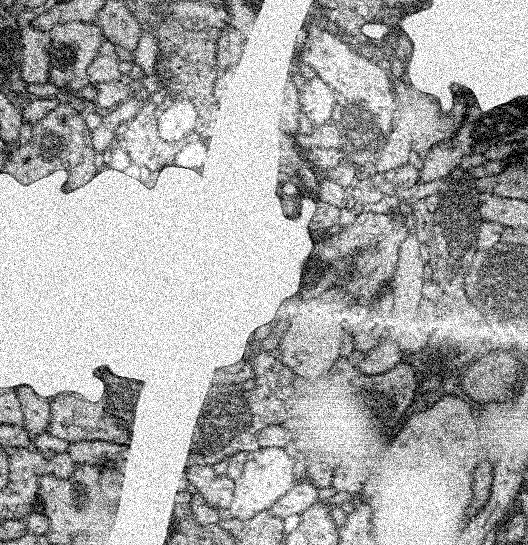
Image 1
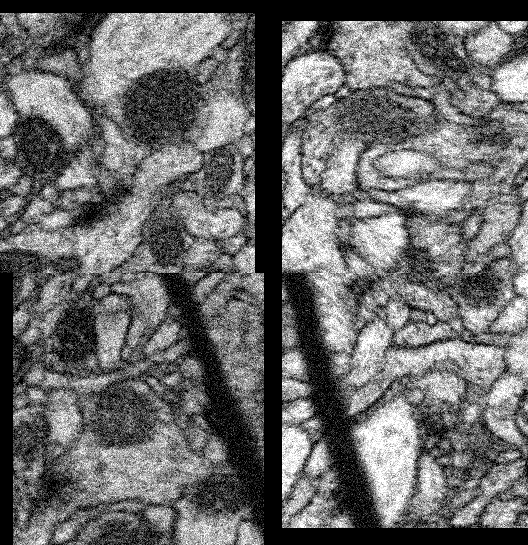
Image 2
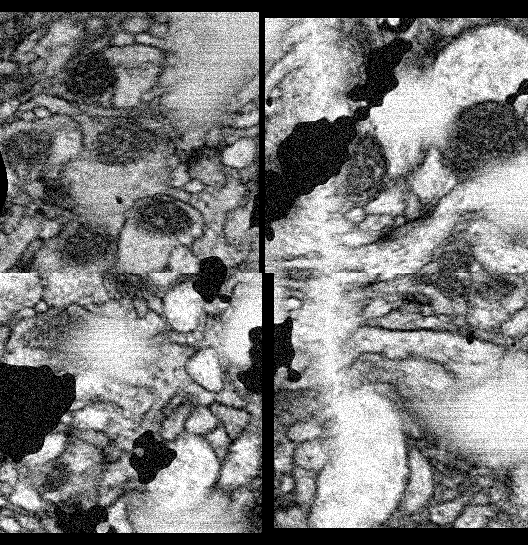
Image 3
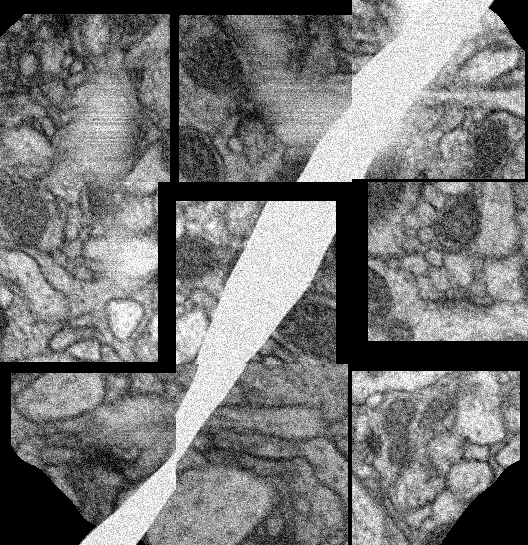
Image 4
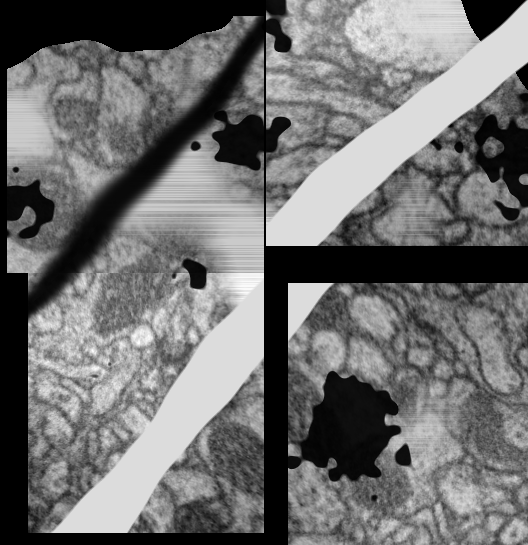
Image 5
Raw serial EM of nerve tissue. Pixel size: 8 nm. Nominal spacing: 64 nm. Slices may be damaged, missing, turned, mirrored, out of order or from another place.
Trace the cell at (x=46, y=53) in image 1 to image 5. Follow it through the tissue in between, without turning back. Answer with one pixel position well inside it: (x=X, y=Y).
(x=187, y=482)

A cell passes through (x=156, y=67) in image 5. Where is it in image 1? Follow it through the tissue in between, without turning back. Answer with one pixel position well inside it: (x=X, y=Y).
(x=490, y=234)

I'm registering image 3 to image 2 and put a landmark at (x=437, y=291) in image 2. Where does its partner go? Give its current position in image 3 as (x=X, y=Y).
(x=449, y=290)

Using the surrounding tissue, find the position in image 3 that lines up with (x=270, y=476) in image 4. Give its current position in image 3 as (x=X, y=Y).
(x=361, y=386)

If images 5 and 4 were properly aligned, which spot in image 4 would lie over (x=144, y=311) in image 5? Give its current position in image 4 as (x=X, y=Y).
(x=294, y=156)

